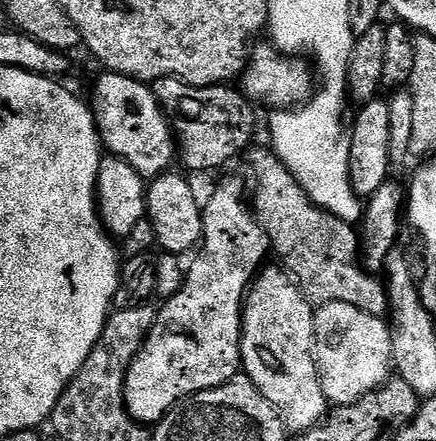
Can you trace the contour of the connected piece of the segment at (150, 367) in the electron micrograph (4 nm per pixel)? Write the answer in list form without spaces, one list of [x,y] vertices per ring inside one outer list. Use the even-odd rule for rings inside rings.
[[[225,178],[214,188],[213,195],[204,199],[201,219],[203,232],[201,245],[195,254],[197,259],[188,263],[181,291],[164,299],[162,306],[165,307],[157,310],[155,324],[125,377],[125,410],[142,424],[160,422],[161,417],[178,402],[227,384],[242,369],[241,316],[253,279],[266,265],[265,257],[270,257],[269,237],[258,224],[256,213],[247,201],[247,194],[245,198],[245,182],[241,178]]]

